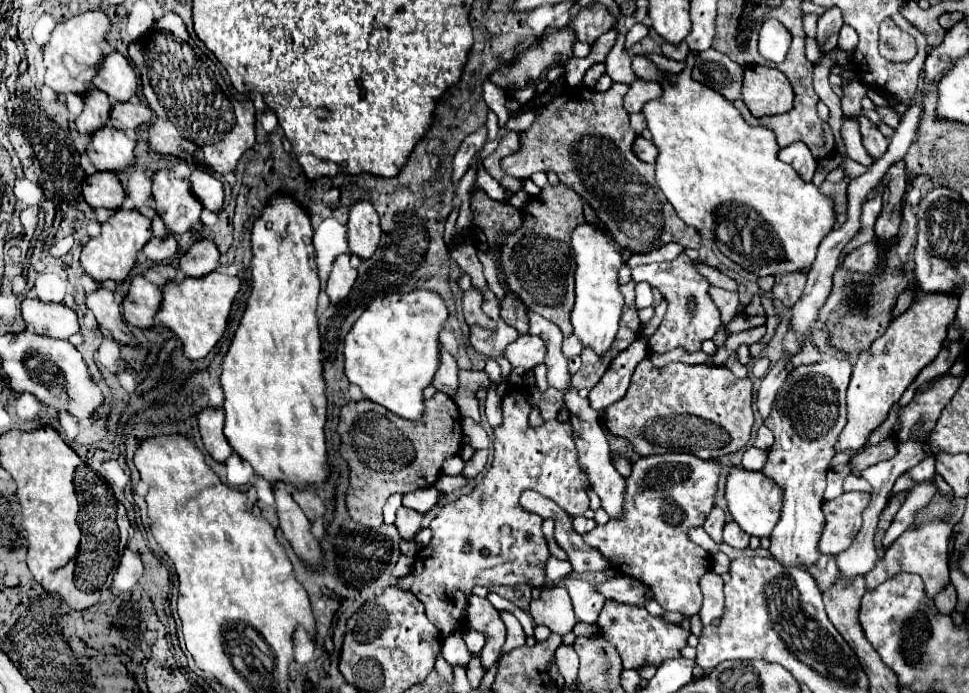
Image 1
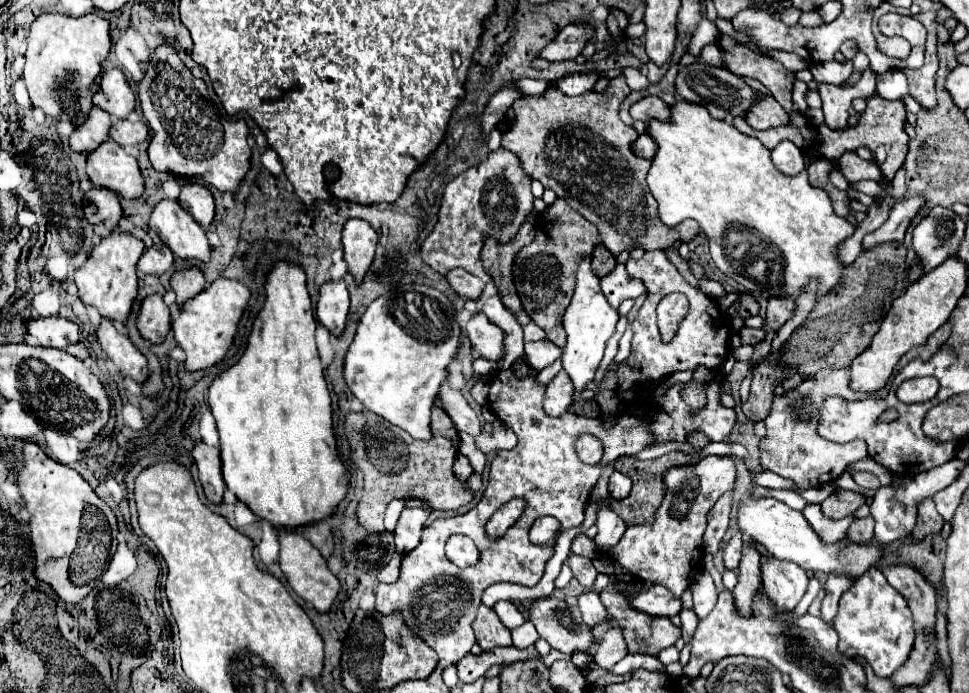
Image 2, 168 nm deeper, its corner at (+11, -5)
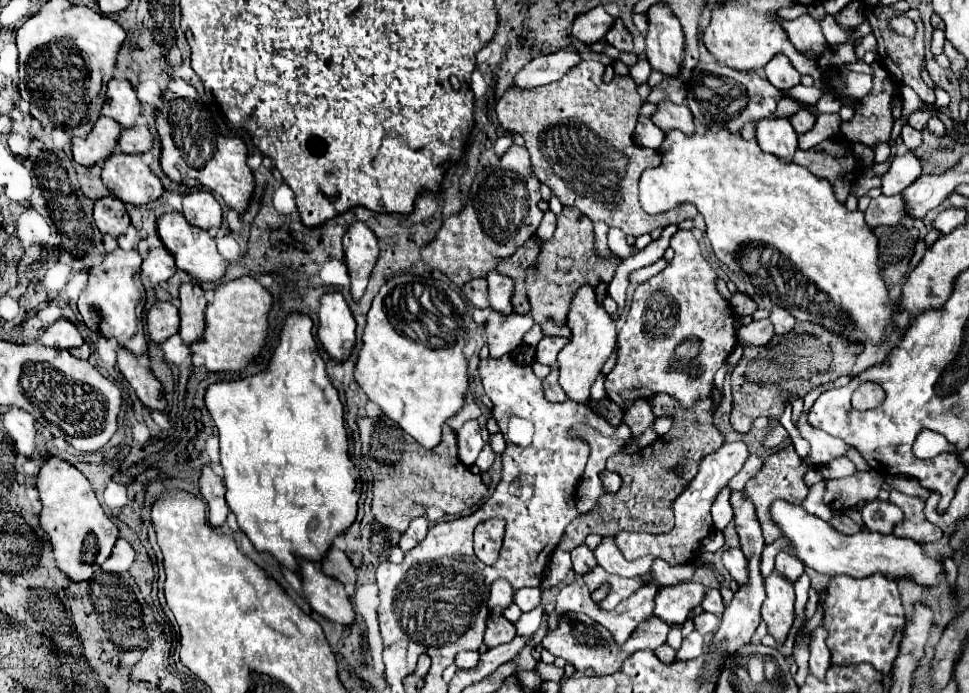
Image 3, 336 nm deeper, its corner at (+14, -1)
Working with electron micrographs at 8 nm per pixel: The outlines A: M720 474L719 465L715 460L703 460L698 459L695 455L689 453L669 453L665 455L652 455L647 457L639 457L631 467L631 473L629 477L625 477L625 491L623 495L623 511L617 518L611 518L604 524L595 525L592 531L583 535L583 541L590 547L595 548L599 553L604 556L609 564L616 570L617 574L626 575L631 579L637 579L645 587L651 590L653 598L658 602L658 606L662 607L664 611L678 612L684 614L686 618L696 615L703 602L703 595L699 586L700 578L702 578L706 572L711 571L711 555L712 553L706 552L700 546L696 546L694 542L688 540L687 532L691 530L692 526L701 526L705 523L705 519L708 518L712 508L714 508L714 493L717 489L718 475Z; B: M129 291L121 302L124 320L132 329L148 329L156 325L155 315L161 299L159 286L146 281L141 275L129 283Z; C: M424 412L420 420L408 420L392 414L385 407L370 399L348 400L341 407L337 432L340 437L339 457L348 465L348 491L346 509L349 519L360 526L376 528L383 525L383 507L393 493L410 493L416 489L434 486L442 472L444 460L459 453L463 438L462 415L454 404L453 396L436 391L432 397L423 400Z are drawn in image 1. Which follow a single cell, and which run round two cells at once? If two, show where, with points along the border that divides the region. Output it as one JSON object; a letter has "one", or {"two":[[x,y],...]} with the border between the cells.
{"A":"one","B":"one","C":"one"}

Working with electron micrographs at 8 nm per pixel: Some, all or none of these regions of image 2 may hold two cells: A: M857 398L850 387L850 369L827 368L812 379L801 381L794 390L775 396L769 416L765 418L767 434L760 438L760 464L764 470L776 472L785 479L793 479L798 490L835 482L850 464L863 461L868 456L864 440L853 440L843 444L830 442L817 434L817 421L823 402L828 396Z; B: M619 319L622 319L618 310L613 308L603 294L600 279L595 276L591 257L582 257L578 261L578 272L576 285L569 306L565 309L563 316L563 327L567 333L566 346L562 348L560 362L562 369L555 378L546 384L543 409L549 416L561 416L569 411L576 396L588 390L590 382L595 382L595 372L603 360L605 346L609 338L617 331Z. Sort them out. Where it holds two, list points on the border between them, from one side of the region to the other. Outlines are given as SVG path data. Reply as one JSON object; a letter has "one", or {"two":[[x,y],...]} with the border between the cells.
{"A":"one","B":{"two":[[561,369],[568,376],[575,396]]}}

